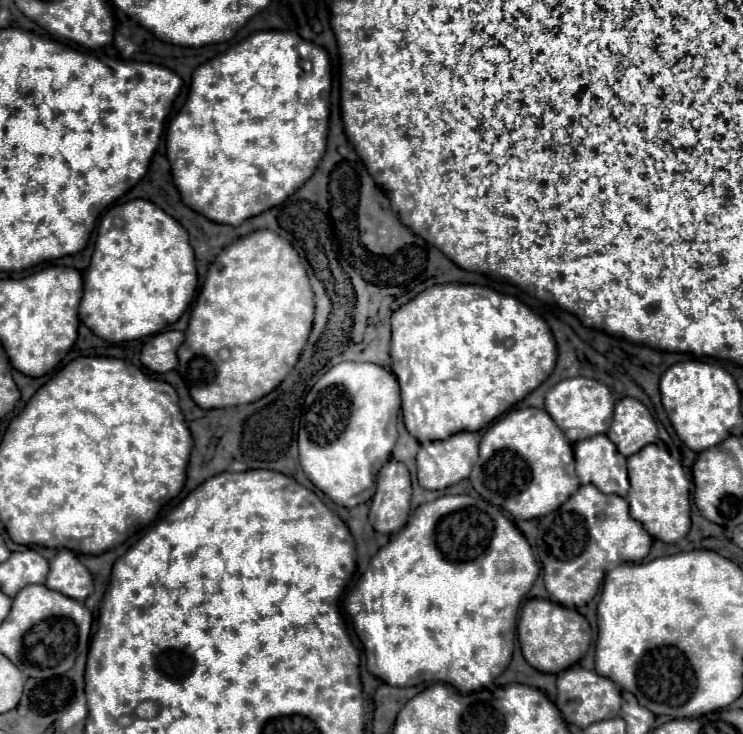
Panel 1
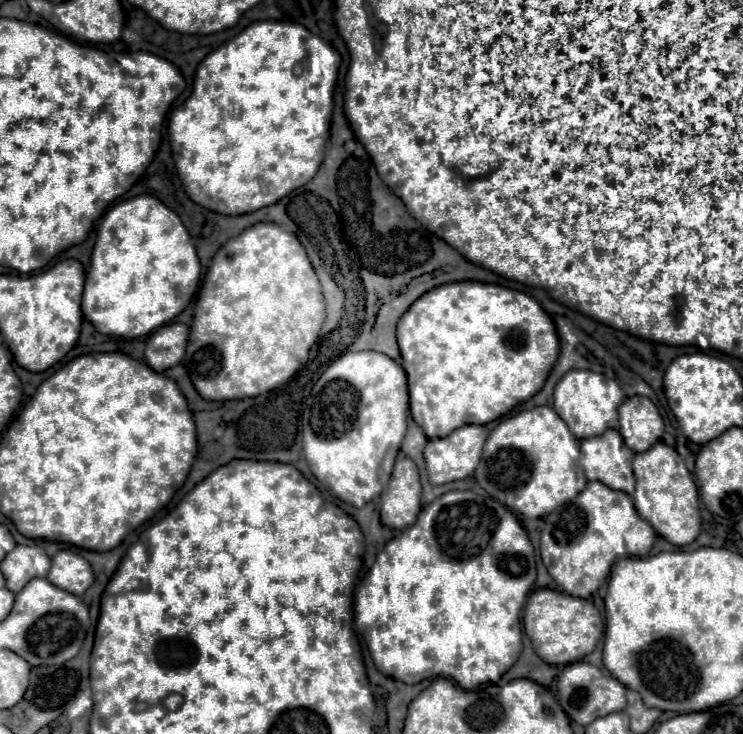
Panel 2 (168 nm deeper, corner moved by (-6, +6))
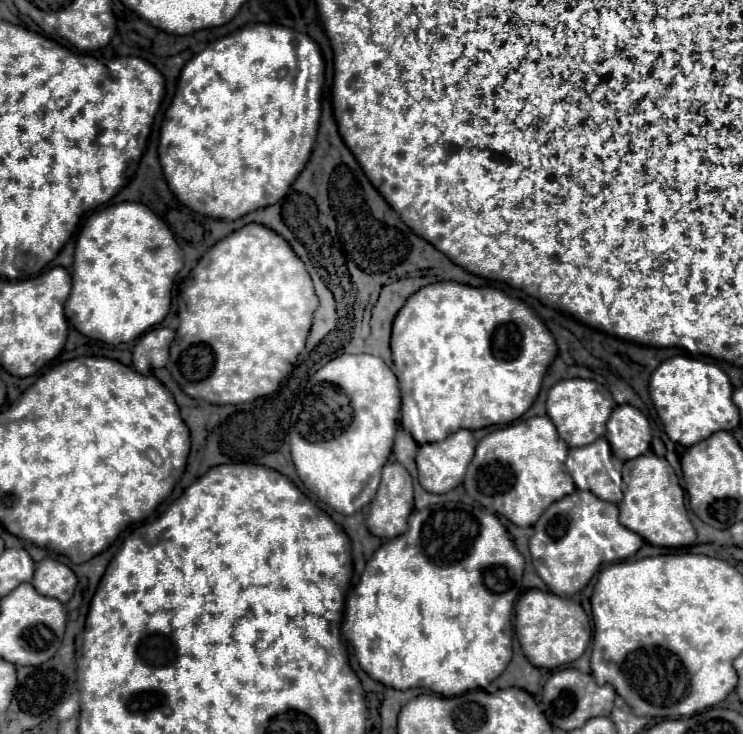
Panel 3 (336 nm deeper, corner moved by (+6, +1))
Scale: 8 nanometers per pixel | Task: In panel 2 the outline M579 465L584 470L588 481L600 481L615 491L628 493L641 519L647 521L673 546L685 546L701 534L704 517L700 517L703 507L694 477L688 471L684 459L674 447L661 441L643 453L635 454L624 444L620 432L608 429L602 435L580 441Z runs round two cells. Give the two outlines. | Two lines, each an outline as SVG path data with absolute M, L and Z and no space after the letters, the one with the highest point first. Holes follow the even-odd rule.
M608 429L602 435L590 437L580 441L579 465L584 470L588 481L600 481L608 488L615 491L623 491L632 496L635 490L635 478L632 471L632 462L635 457L635 451L624 444L624 438L620 432L614 429Z
M663 441L648 451L635 454L632 462L635 490L631 499L638 515L652 526L657 536L662 536L673 546L687 547L701 534L701 525L705 519L700 517L703 507L697 485L684 462L676 449Z

